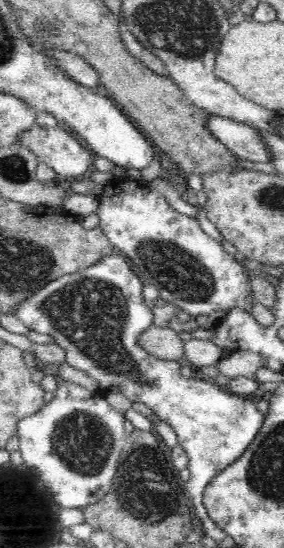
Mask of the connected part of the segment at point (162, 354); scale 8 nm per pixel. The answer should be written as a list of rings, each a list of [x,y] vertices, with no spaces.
[[[150,326],[150,329],[140,340],[140,345],[158,359],[164,361],[177,361],[186,354],[186,342],[179,334],[170,328]]]

